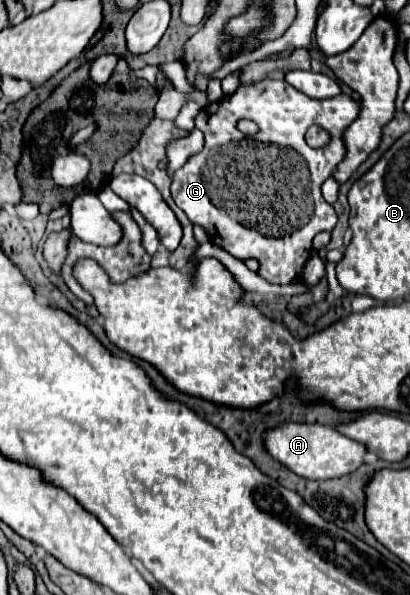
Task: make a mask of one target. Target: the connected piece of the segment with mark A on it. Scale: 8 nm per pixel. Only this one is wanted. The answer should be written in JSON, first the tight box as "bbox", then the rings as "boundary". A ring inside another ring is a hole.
{"bbox":[268,423,366,479],"boundary":[[[284,423],[284,427],[276,427],[276,431],[268,433],[268,453],[280,463],[288,465],[296,475],[306,479],[334,479],[348,473],[354,473],[360,465],[364,465],[366,445],[348,439],[332,427],[324,425],[302,425],[302,423]]]}

